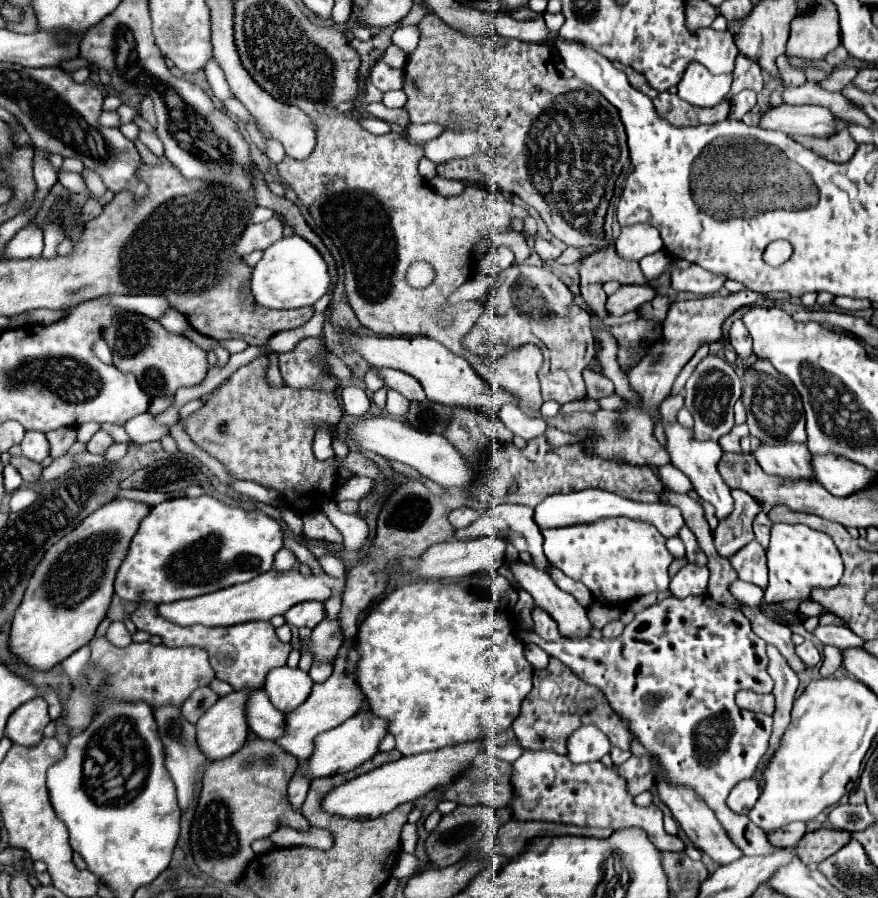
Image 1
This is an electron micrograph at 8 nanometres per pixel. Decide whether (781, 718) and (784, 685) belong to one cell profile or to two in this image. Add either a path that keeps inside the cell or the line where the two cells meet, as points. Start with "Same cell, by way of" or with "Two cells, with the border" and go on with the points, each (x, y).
Same cell, by way of (780, 700)

